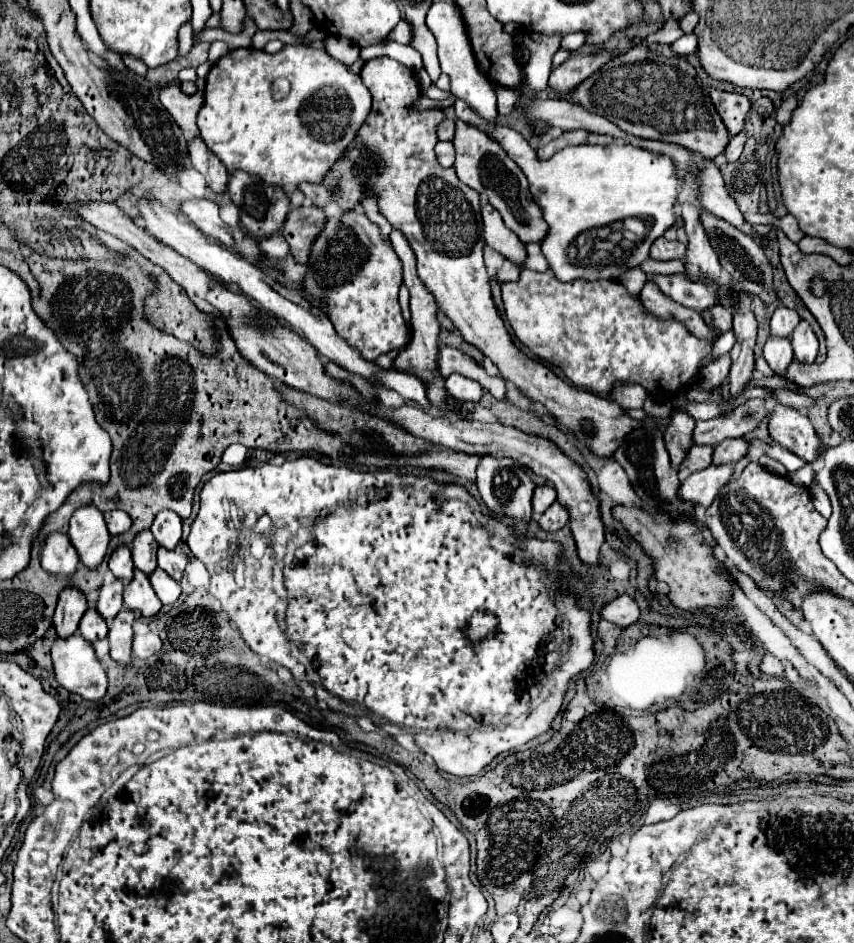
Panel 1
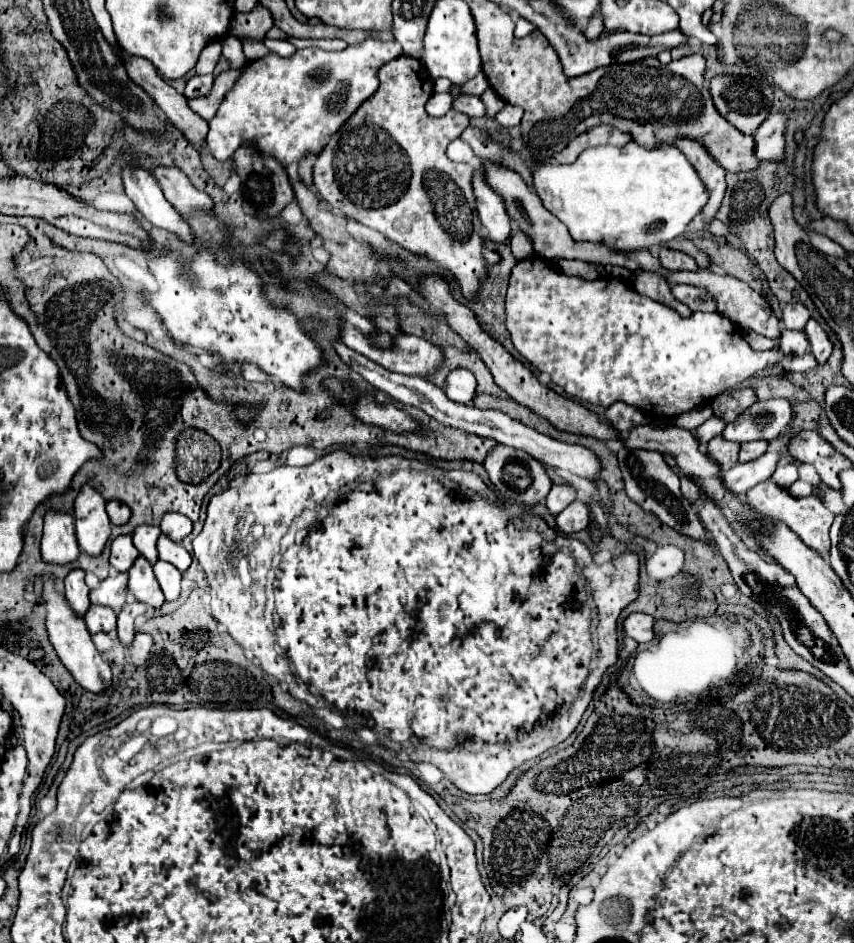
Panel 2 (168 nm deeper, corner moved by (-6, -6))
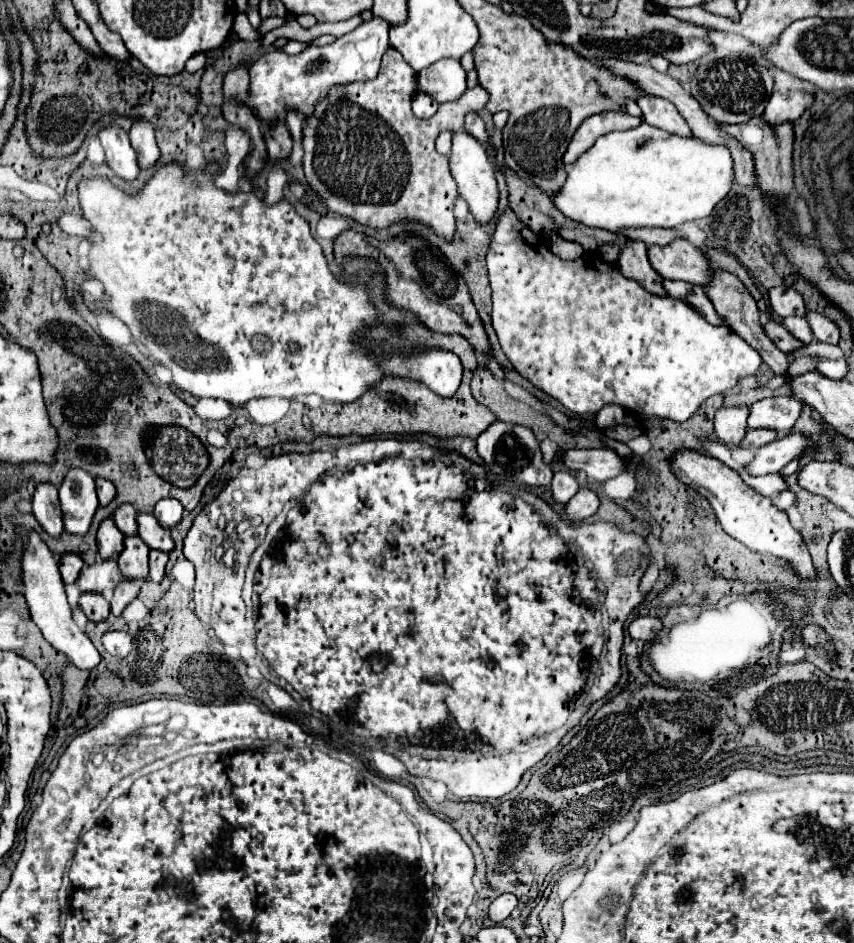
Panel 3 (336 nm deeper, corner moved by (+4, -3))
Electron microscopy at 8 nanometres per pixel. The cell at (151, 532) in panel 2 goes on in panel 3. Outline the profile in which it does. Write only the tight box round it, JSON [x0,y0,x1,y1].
[113,504,137,536]

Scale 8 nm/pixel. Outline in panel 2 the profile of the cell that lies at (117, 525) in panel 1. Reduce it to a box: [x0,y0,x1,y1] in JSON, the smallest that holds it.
[107,499,131,525]

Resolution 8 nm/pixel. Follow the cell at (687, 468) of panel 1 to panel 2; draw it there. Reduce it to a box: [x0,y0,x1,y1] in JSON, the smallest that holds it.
[707,435,741,471]

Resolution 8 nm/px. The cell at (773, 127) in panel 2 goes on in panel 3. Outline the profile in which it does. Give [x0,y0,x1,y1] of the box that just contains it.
[761,90,813,126]

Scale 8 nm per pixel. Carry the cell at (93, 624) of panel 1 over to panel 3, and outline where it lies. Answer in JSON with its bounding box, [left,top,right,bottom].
[79,592,109,622]

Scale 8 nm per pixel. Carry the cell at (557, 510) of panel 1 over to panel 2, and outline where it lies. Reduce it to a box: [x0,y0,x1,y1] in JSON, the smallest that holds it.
[557,501,591,535]

